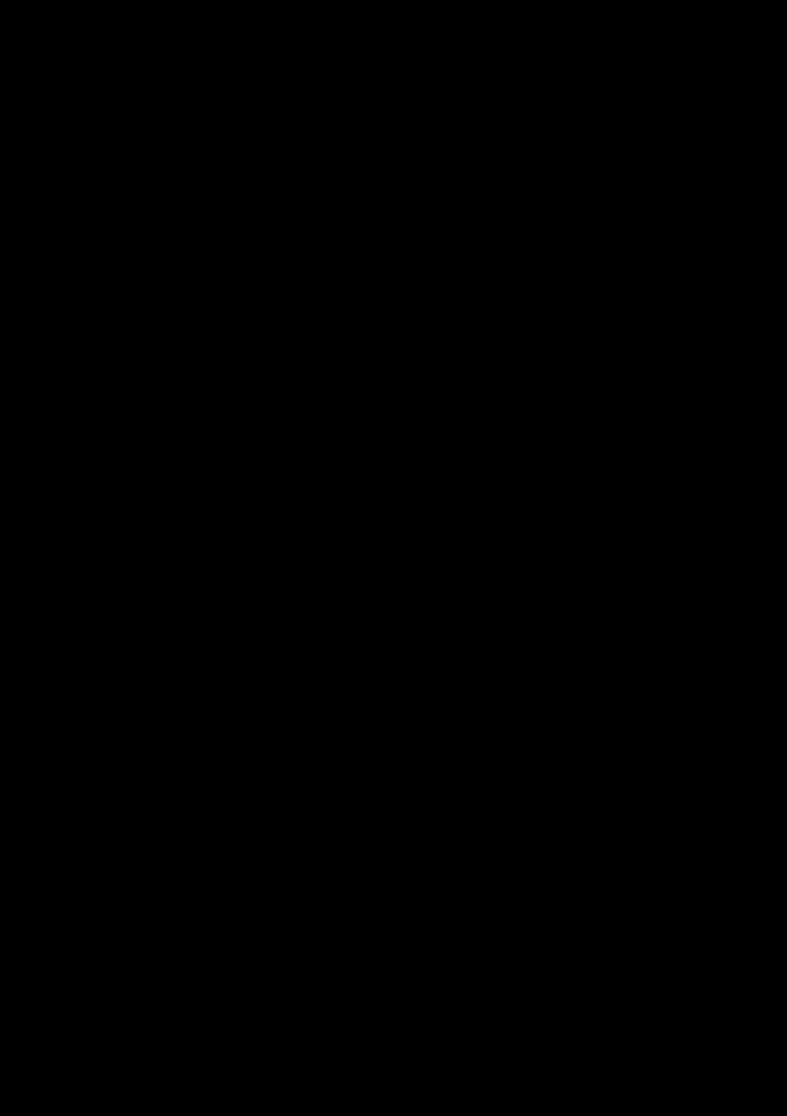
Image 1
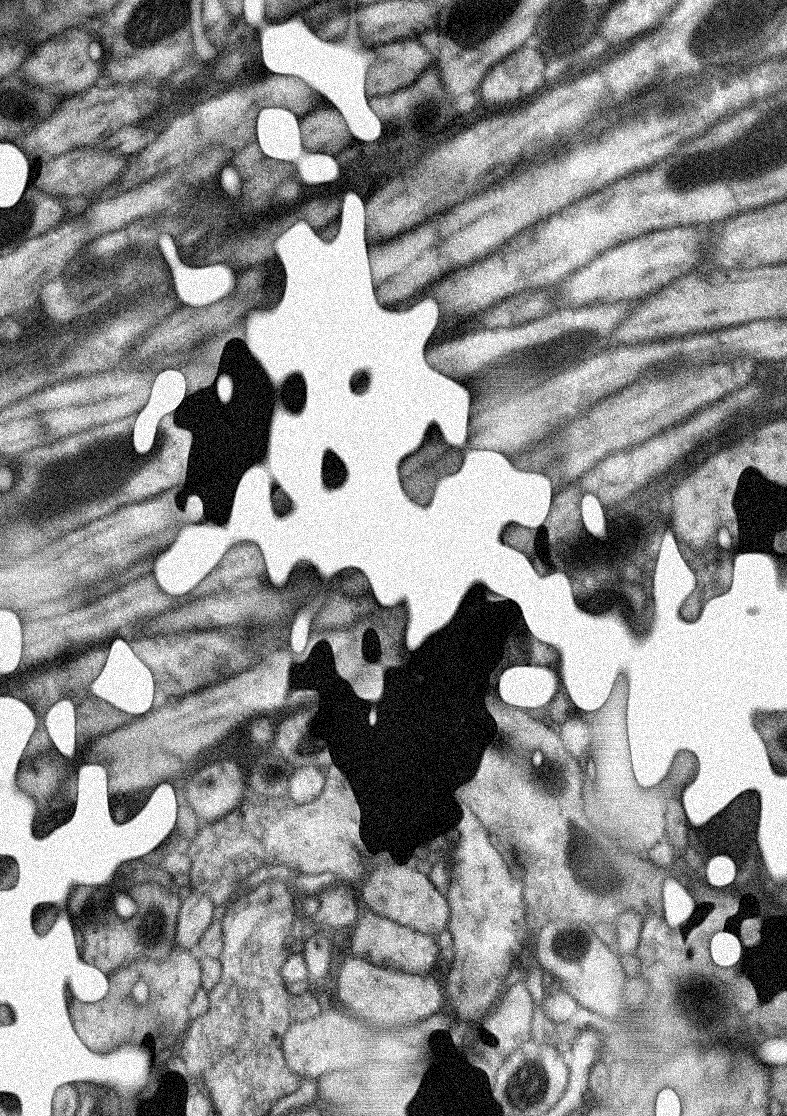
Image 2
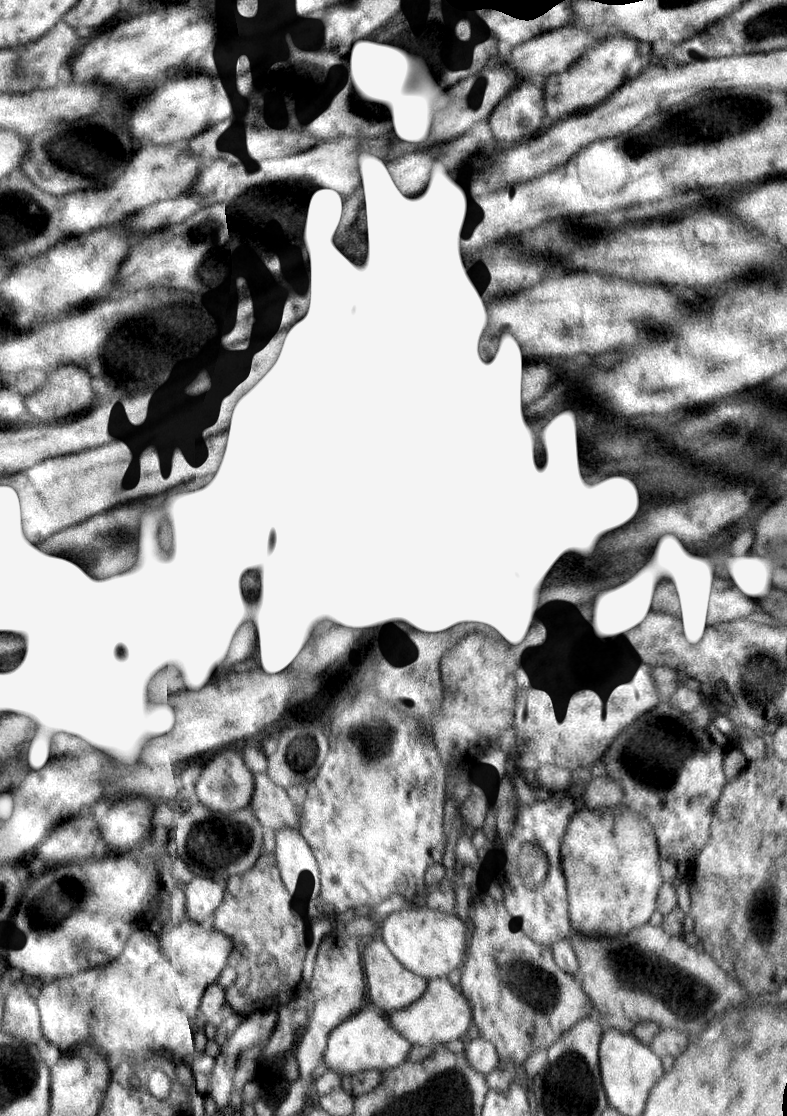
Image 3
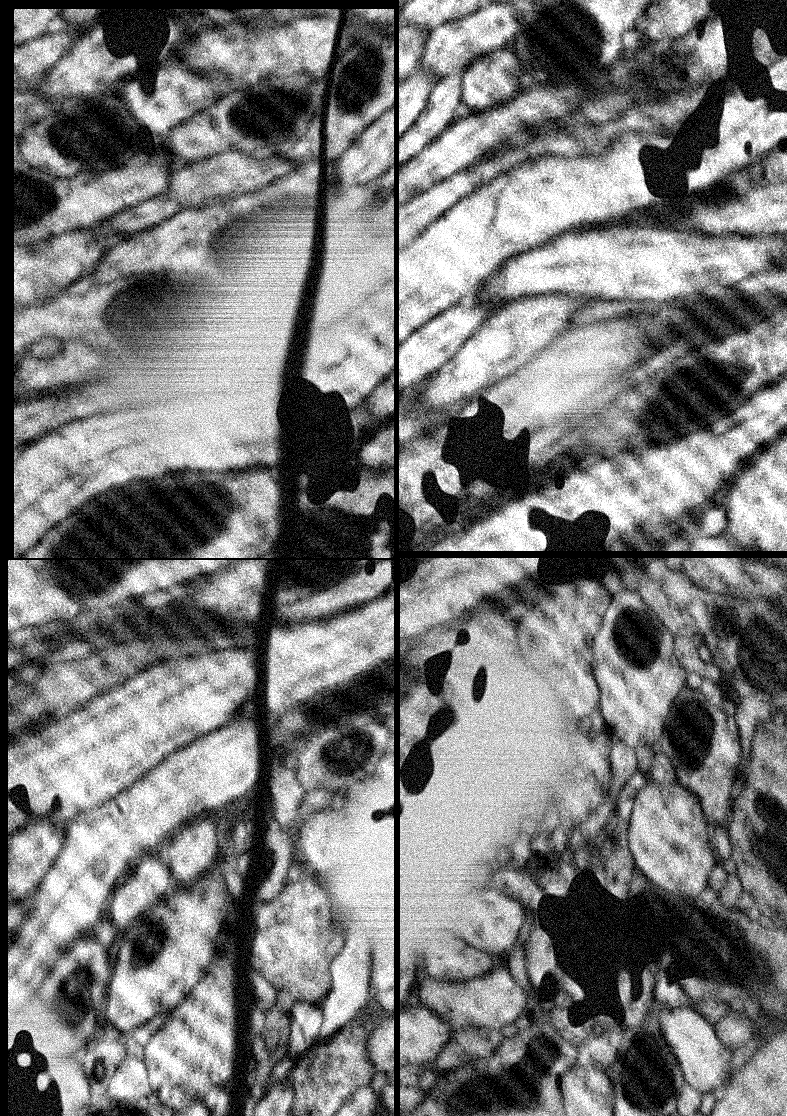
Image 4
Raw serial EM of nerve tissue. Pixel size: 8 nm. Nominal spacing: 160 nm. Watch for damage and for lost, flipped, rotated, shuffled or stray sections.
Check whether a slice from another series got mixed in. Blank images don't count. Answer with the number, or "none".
none

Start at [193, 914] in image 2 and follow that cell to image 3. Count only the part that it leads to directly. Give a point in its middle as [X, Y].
[203, 895]

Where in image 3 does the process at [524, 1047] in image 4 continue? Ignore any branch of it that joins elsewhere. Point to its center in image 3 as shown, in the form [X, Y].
[431, 1113]

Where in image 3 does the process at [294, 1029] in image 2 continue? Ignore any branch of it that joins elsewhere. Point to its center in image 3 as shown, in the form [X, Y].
[367, 1042]

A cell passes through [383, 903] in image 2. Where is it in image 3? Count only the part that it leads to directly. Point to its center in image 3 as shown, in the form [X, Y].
[428, 943]

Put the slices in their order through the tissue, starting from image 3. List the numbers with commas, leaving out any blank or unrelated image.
3, 4, 2

